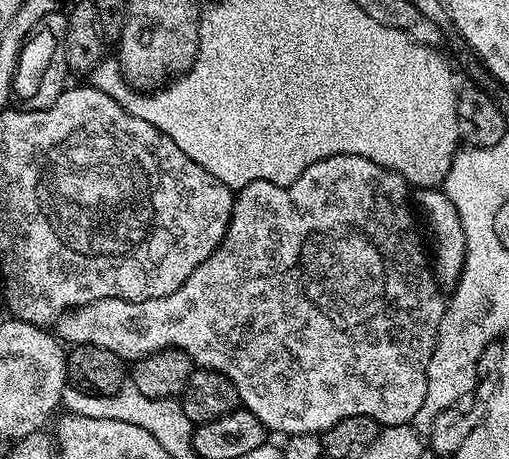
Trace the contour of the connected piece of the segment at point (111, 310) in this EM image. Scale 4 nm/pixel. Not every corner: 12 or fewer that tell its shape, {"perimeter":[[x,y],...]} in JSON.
{"perimeter":[[407,179],[235,192],[173,294],[54,321],[180,348],[271,434],[411,424],[445,292]]}

